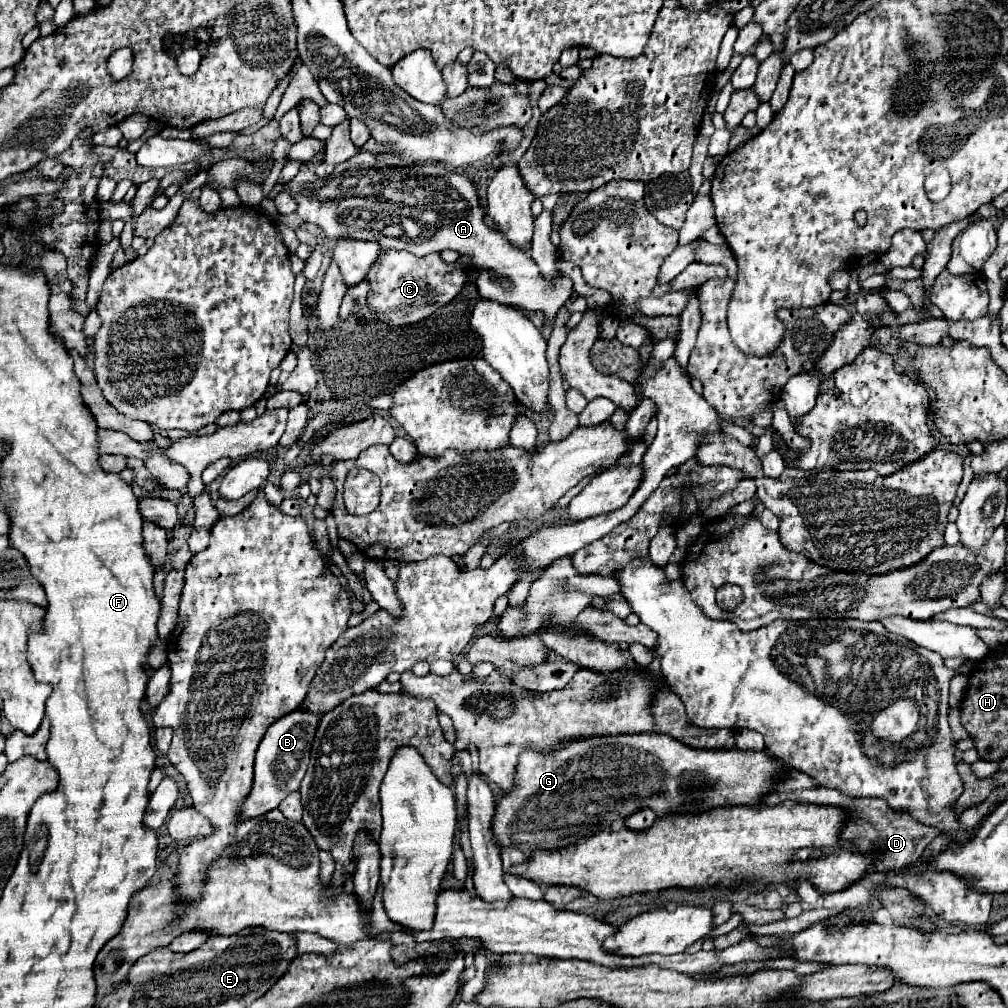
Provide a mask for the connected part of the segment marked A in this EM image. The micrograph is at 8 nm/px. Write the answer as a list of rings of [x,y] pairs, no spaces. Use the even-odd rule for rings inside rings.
[[[360,152],[336,166],[328,178],[310,176],[308,168],[302,168],[284,184],[282,192],[290,192],[298,204],[296,214],[304,222],[320,226],[330,240],[372,240],[386,250],[406,250],[414,256],[442,250],[454,250],[466,256],[482,298],[526,311],[540,311],[546,318],[552,318],[570,298],[572,280],[568,276],[562,276],[558,284],[546,284],[546,280],[538,276],[538,266],[530,260],[530,254],[510,248],[510,244],[484,222],[478,188],[470,178],[444,164],[388,166],[384,162],[380,154]],[[306,188],[320,192],[320,196],[308,198],[308,194],[304,194]]]

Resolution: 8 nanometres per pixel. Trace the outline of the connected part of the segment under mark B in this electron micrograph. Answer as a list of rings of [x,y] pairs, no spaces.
[[[298,708],[286,716],[282,716],[278,722],[274,722],[256,752],[256,766],[254,766],[254,786],[252,792],[242,806],[242,818],[252,818],[252,816],[262,816],[274,808],[294,790],[300,788],[300,782],[306,774],[308,760],[310,760],[310,748],[312,740],[318,730],[322,714],[318,712],[308,712],[304,708]]]

